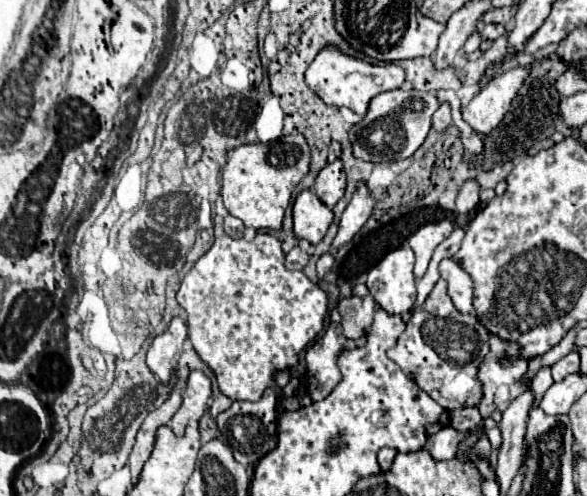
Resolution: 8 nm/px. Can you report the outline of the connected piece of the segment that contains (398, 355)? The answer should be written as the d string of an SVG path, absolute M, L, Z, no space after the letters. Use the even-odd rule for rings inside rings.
M443 279L437 281L427 301L415 309L405 333L389 351L389 357L407 373L407 377L447 411L479 407L483 383L479 381L477 373L485 355L489 355L487 329L477 321L475 315L459 313L453 307L447 295L447 283L443 283Z

